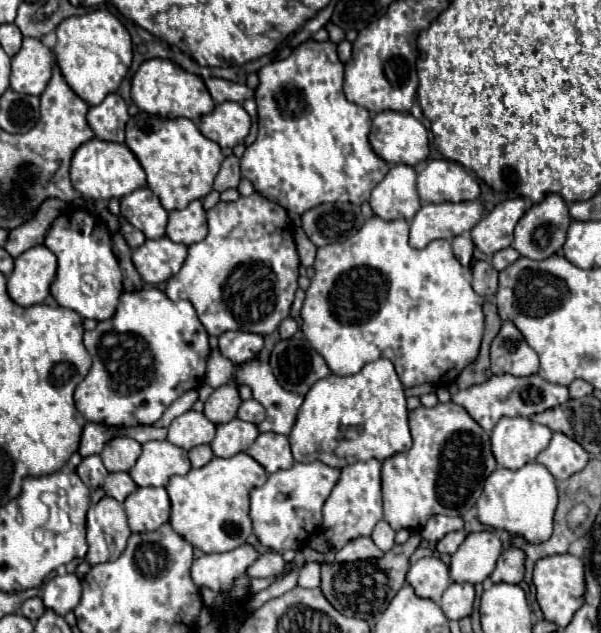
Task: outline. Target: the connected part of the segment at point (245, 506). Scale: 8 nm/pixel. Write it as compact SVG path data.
M244 452L232 458L212 458L202 468L192 468L184 476L172 476L166 486L172 502L170 526L176 534L206 554L234 550L252 536L248 494L254 486L260 486L266 480L268 472Z

